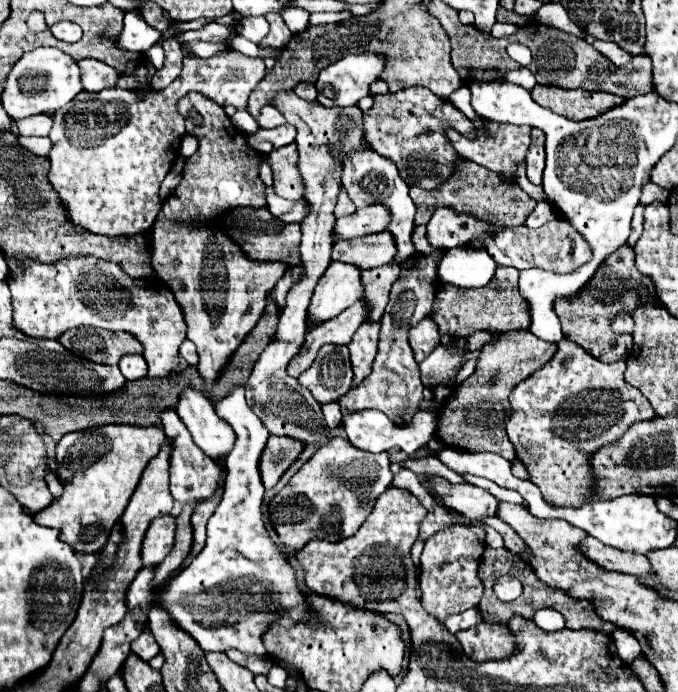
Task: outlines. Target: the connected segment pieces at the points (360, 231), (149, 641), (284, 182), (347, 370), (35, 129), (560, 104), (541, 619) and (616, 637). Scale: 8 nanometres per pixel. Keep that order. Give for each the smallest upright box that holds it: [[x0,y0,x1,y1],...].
[[335,205,391,239],[131,631,159,661],[269,143,303,201],[299,345,353,403],[17,115,51,137],[531,85,623,121],[535,609,565,631],[613,629,641,663]]

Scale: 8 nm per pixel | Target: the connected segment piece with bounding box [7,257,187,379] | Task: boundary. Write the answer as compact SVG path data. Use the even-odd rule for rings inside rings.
M9 257L7 263L11 269L7 283L13 297L13 325L25 335L59 339L65 331L81 325L127 331L143 343L143 357L149 365L151 379L177 373L179 345L187 337L187 323L167 283L153 277L131 279L119 265L95 257L69 257L53 265L27 261L23 269L17 269L13 257Z

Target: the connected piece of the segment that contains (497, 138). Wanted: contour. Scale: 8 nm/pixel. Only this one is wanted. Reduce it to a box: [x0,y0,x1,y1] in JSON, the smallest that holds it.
[447,119,531,181]

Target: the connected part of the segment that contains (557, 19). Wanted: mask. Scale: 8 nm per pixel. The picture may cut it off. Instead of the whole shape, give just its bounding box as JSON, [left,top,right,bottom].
[533,3,589,37]

